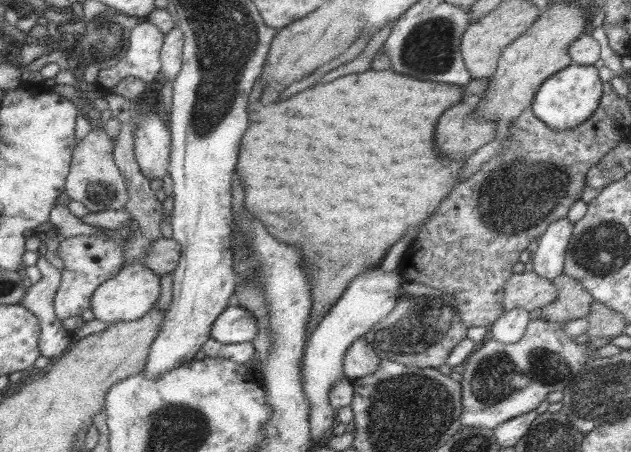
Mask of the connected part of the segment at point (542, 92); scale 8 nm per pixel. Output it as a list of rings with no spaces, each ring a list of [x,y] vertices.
[[[570,64],[551,74],[536,89],[529,107],[533,115],[553,131],[573,129],[583,123],[597,109],[602,96],[602,81],[597,71],[591,65]]]

